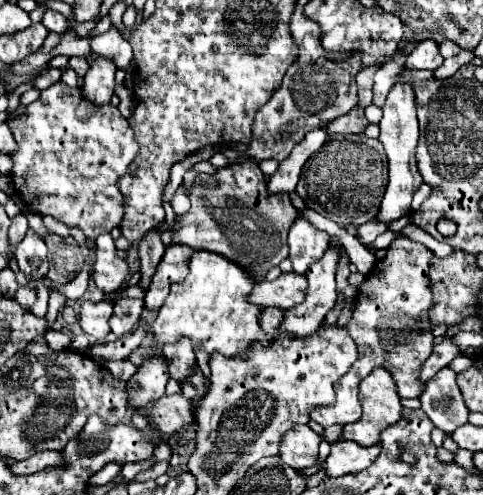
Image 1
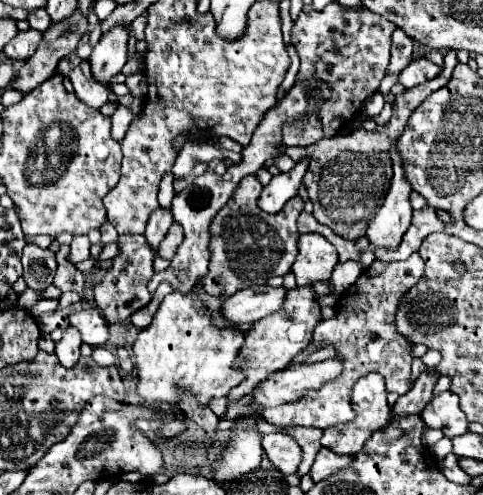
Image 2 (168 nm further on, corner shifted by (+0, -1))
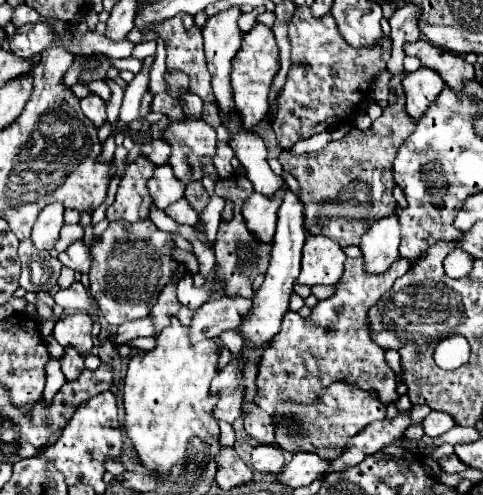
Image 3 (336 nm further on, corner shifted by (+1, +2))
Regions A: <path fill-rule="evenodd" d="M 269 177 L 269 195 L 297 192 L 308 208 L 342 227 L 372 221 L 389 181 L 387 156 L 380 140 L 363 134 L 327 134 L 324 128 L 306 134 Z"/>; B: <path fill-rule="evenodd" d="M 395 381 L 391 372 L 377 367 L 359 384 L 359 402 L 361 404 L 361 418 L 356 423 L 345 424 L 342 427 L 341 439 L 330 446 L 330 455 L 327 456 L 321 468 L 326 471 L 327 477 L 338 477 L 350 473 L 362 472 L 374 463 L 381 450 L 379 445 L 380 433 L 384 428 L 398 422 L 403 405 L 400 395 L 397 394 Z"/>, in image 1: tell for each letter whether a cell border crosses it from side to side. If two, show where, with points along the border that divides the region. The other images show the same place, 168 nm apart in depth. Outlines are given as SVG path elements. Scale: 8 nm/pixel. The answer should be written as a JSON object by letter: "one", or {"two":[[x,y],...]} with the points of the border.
{"A":{"two":[[327,134],[323,143],[302,166],[295,191]]},"B":{"two":[[340,439],[355,441],[359,445],[364,446],[374,443],[378,444]]}}

